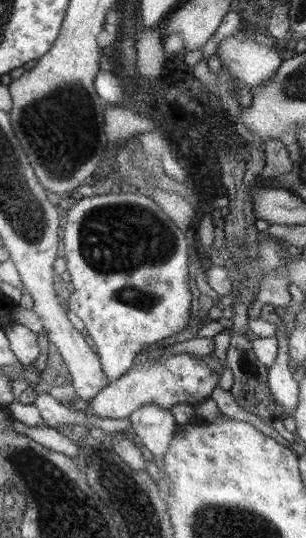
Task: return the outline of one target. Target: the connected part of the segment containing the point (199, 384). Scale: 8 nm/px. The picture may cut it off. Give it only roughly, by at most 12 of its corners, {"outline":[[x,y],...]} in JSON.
{"outline":[[182,353],[133,366],[89,402],[97,418],[142,404],[195,409],[219,374]]}

